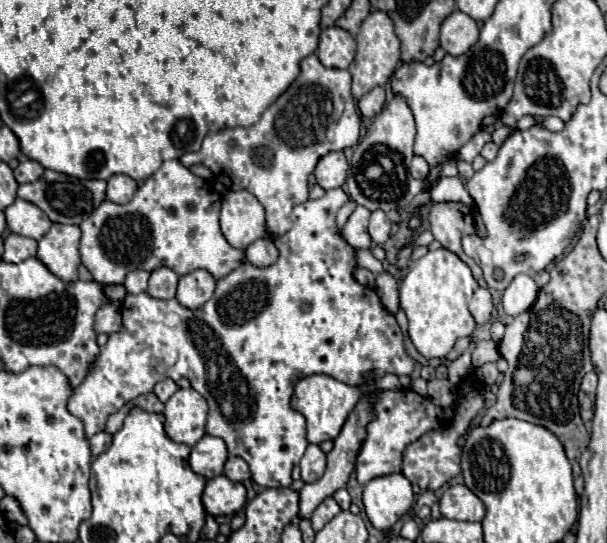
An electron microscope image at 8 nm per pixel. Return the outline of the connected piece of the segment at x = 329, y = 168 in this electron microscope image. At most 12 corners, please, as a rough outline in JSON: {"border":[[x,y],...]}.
{"border":[[343,152],[325,154],[315,168],[323,190],[339,188],[347,180]]}

